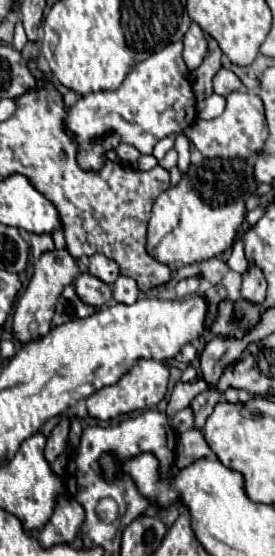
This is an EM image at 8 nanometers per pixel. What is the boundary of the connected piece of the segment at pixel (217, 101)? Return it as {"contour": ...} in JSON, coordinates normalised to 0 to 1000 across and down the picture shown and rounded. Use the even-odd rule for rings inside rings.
{"contour":[[[771,169],[764,176],[720,183],[720,212],[735,216],[764,216],[800,209],[822,194],[822,176],[800,169]]]}

